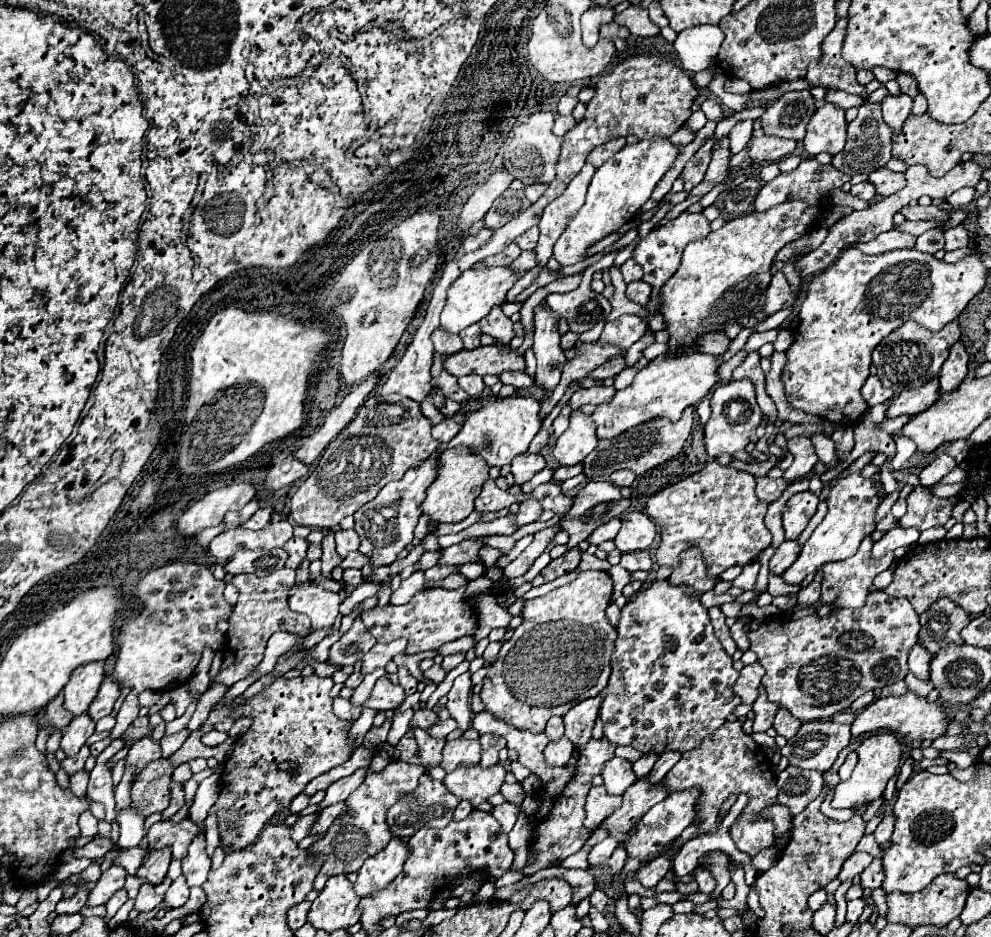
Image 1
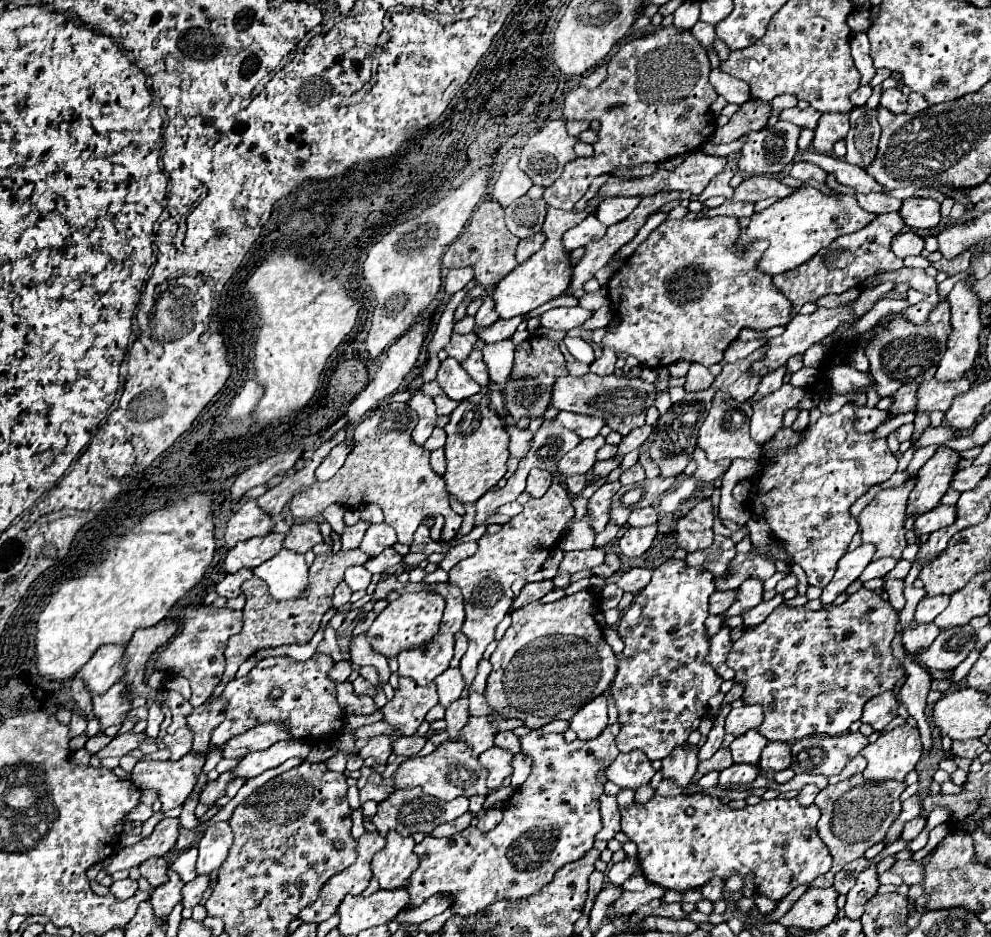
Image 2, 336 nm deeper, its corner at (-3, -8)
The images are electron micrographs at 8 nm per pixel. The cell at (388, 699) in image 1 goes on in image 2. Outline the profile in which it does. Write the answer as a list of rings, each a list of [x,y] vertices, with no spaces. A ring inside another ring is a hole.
[[[348,680],[336,684],[337,700],[344,712],[352,714],[374,714],[378,708],[372,696],[356,696],[352,690],[352,683]]]

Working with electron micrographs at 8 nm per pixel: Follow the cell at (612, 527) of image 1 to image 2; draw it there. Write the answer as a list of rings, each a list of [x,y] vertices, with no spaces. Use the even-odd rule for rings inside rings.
[[[590,548],[590,550],[572,550],[570,554],[564,554],[562,562],[560,562],[560,570],[558,572],[580,572],[586,568],[594,568],[602,564],[604,558],[604,550],[602,548]]]

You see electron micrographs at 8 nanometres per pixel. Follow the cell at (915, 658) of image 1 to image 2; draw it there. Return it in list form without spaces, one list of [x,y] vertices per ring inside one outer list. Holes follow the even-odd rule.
[[[936,596],[936,598],[924,598],[920,600],[918,608],[916,608],[916,616],[914,620],[916,622],[932,622],[944,608],[948,606],[948,596]]]

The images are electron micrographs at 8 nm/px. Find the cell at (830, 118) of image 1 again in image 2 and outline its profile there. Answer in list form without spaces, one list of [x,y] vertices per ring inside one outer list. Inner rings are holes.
[[[822,114],[818,120],[818,126],[814,130],[812,148],[816,152],[828,154],[828,152],[832,152],[832,148],[838,140],[846,138],[848,130],[850,130],[848,114]]]

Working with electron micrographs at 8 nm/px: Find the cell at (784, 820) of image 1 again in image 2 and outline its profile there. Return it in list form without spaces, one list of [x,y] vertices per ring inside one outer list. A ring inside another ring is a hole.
[[[680,794],[674,798],[652,796],[646,804],[632,804],[628,810],[622,812],[622,832],[638,846],[638,860],[644,876],[650,882],[660,884],[668,890],[678,888],[676,892],[684,892],[690,888],[704,886],[712,878],[728,880],[732,872],[738,872],[740,876],[754,872],[756,890],[760,894],[766,894],[770,900],[782,900],[794,888],[802,884],[810,884],[814,878],[826,874],[832,866],[830,850],[818,838],[818,830],[816,830],[818,816],[820,810],[814,804],[806,808],[800,806],[796,798],[762,800],[758,806],[732,810],[730,806],[722,804],[718,798],[706,794],[694,794],[694,796]],[[688,806],[694,808],[692,814],[686,812]]]

